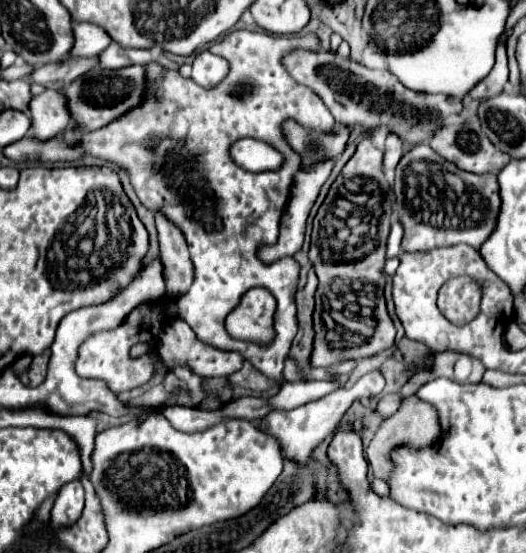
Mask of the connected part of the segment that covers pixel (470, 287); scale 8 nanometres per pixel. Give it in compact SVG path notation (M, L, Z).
M469 276L455 277L439 290L437 306L453 324L465 324L479 314L481 284Z

